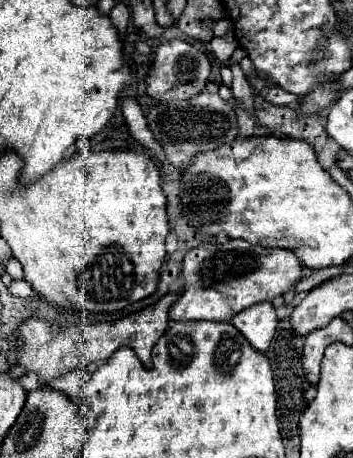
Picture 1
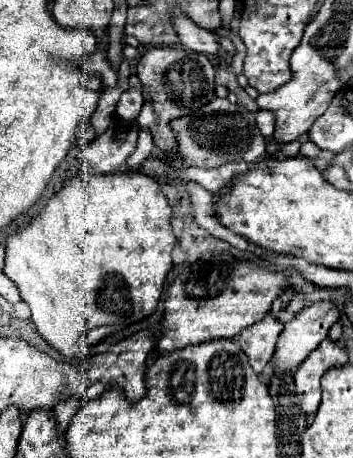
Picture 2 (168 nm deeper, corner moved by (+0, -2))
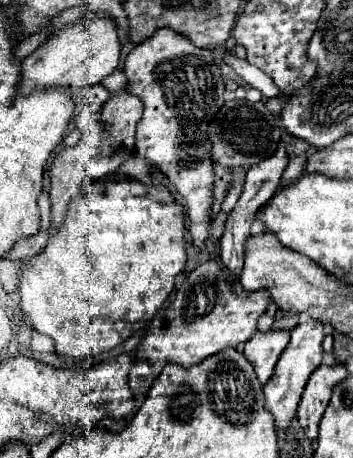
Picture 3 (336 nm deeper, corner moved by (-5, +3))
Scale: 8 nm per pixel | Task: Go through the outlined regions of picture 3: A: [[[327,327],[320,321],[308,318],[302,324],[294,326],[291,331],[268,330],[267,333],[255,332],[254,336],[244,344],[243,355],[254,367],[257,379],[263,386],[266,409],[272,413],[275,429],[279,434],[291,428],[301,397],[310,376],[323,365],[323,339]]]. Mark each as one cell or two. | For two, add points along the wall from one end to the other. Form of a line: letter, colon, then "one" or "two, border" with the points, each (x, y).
A: two, border (291, 331), (289, 340), (278, 358), (271, 376), (263, 386)

